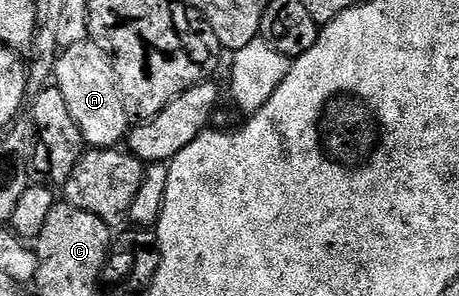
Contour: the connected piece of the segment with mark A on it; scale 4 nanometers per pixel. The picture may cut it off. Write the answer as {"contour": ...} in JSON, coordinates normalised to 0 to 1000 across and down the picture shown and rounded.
{"contour":[[[198,132],[161,145],[122,199],[120,297],[135,307],[144,361],[183,459],[185,493],[203,503],[240,503],[259,493],[283,446],[283,399],[261,318],[261,280],[244,206]]]}

